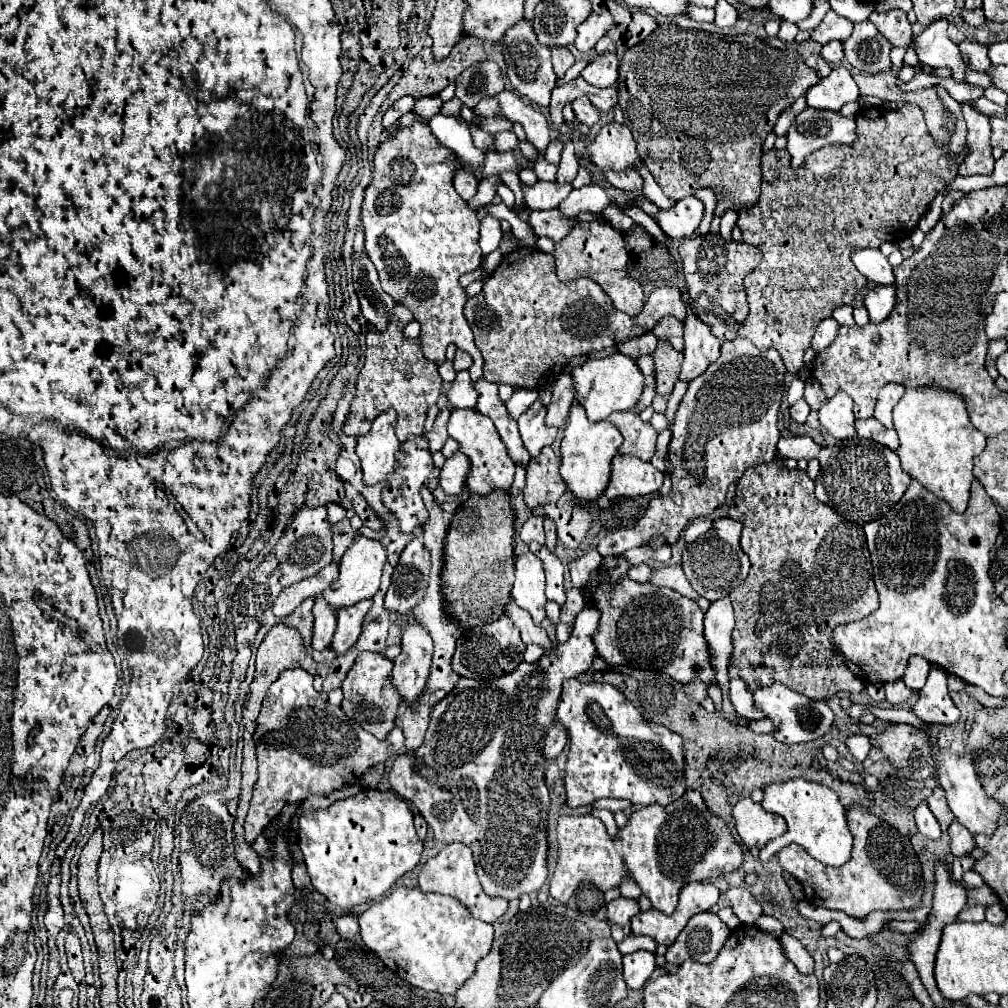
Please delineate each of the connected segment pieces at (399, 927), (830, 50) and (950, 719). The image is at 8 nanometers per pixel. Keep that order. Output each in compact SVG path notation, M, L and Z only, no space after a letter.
M397 886L359 916L359 934L383 964L403 980L451 996L473 976L477 960L493 944L493 926L473 918L453 896L425 894L405 886Z
M833 40L833 42L827 42L821 50L821 56L829 62L829 64L839 64L843 60L843 46L841 42Z
M931 670L927 684L919 690L919 700L913 714L931 726L951 726L959 722L959 710L947 690L947 676L941 670Z

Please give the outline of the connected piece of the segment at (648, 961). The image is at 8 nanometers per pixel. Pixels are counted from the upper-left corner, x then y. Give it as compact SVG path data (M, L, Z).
M637 950L623 956L623 978L631 990L643 988L647 978L655 970L655 954L647 950Z

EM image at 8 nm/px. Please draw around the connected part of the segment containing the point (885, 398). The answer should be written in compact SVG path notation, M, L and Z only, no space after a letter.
M885 384L881 390L879 390L879 396L877 396L877 406L875 406L875 418L885 426L885 428L893 428L893 422L891 422L891 412L893 412L893 406L899 402L899 398L903 396L905 388L901 384Z

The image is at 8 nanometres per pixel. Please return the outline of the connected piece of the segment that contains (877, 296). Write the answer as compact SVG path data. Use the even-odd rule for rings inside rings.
M875 286L865 294L865 308L869 312L871 322L879 324L885 320L895 308L895 286Z

